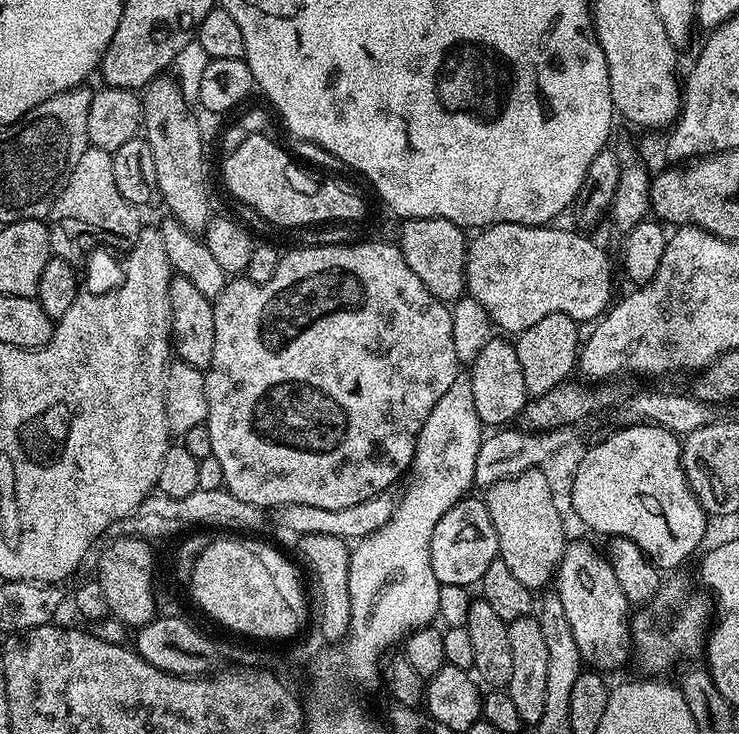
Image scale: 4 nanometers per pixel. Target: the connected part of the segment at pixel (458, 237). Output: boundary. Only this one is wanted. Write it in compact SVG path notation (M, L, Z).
M408 218L402 223L398 243L402 258L406 258L406 266L418 274L422 286L426 286L434 298L455 302L465 295L469 241L464 240L464 236L465 229L446 218Z

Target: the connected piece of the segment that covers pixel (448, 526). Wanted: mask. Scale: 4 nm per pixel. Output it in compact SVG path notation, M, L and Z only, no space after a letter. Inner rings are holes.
M483 499L459 500L442 518L438 518L438 526L434 526L434 534L430 538L430 566L434 566L434 578L442 586L448 584L452 588L464 588L467 584L479 585L486 574L490 562L498 559L498 534L494 530L494 522L490 522L490 510Z

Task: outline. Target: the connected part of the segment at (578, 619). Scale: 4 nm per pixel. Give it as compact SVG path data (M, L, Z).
M587 539L565 543L562 562L554 577L554 591L562 598L581 661L589 669L609 674L630 660L630 601L622 586L618 586L609 557L588 543Z

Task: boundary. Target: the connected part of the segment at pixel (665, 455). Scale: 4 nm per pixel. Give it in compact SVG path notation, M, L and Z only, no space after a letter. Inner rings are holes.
M656 424L620 426L600 443L593 443L574 475L573 509L578 512L589 533L601 532L605 538L621 536L634 542L661 570L676 568L683 560L697 555L696 547L704 540L710 517L686 482L680 461L681 437Z

